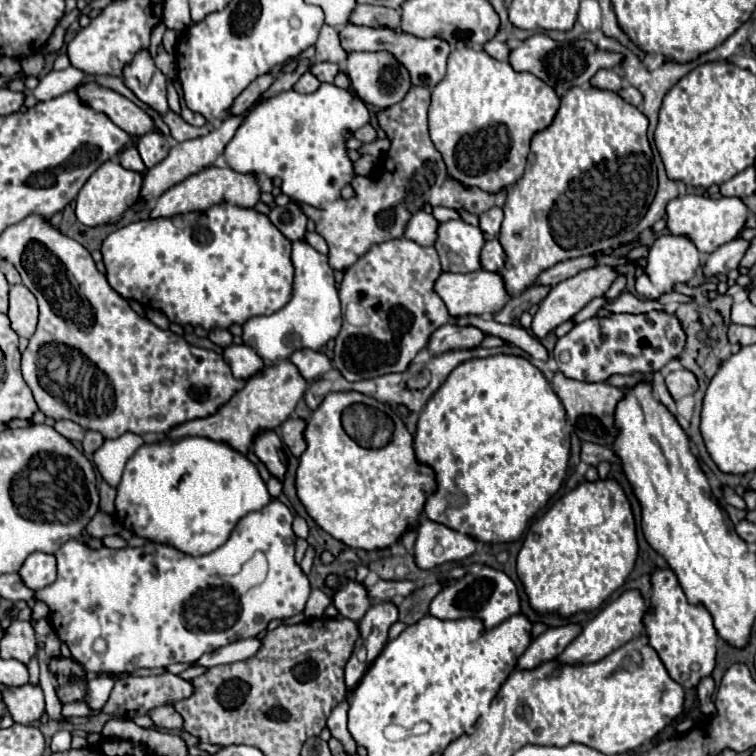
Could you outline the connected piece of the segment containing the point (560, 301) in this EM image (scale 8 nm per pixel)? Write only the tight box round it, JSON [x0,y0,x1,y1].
[531,264,617,338]

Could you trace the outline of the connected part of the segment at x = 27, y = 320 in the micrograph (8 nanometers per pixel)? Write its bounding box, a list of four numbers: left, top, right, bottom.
[9,284,37,338]

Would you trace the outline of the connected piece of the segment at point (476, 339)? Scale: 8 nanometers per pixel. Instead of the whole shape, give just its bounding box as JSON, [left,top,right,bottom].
[429,322,487,354]

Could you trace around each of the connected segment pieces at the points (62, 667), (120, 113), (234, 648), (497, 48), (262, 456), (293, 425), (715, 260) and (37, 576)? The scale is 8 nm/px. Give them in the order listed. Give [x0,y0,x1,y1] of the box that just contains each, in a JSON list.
[[49,656,87,704],[77,82,157,136],[197,638,261,668],[485,40,511,60],[253,430,287,482],[281,416,307,456],[703,238,749,276],[19,552,57,590]]

